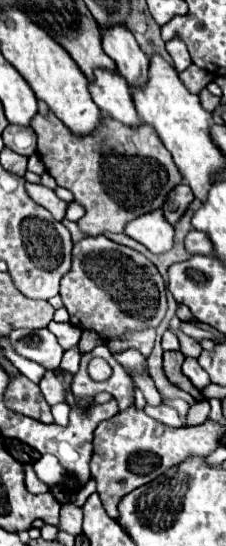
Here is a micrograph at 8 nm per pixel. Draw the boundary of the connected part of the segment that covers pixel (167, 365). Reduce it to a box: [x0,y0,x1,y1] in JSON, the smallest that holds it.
[164,350,202,400]

